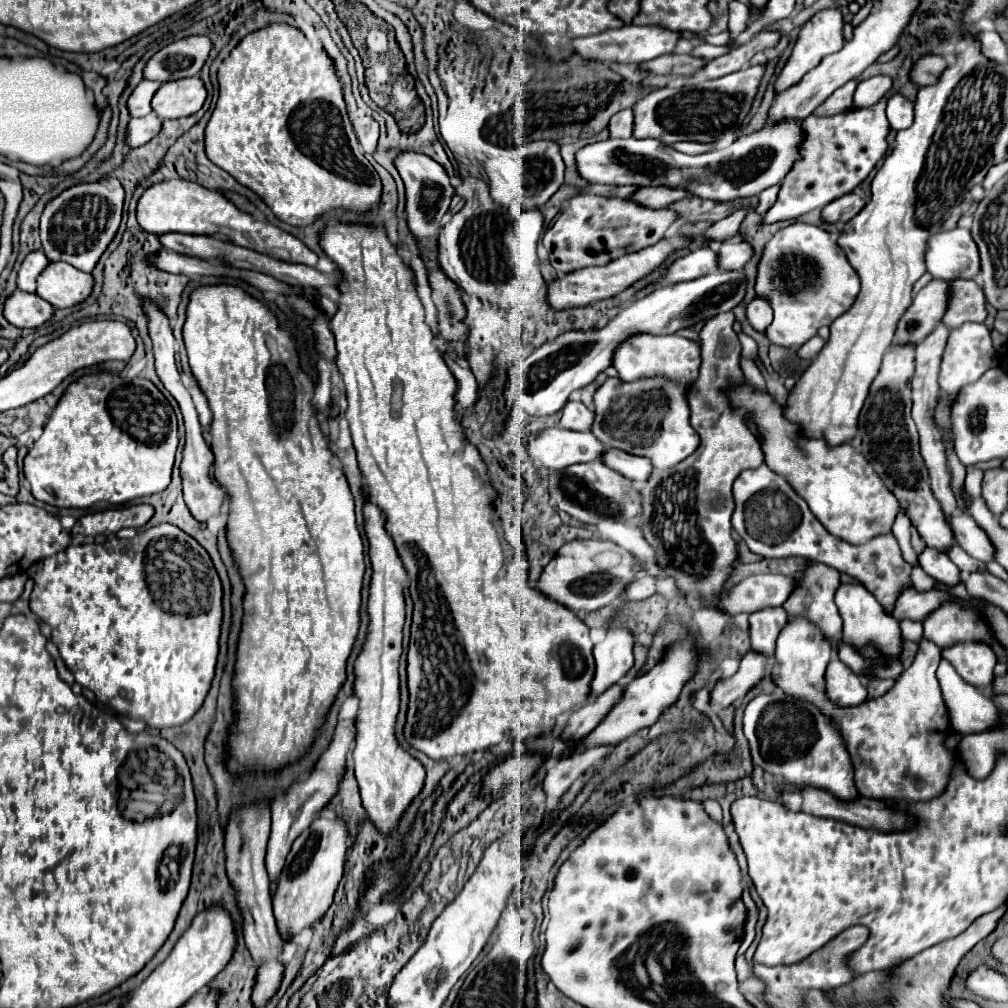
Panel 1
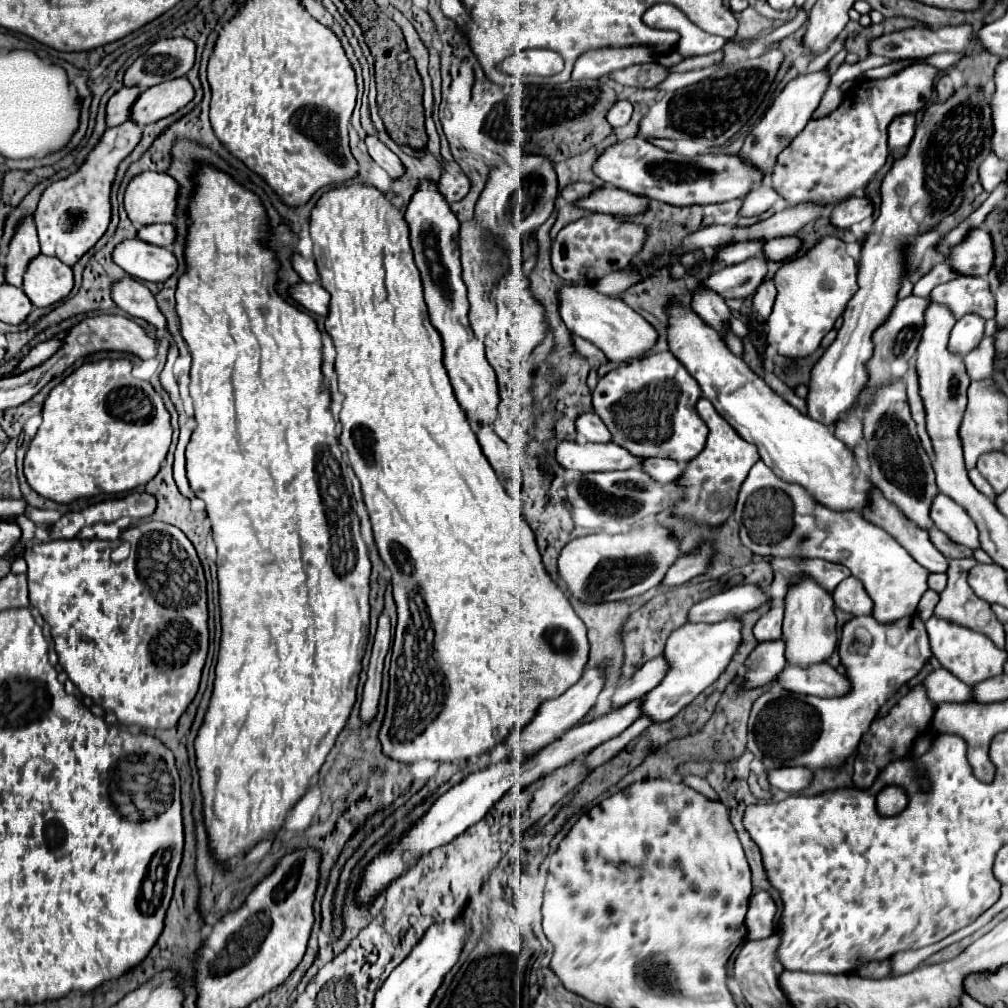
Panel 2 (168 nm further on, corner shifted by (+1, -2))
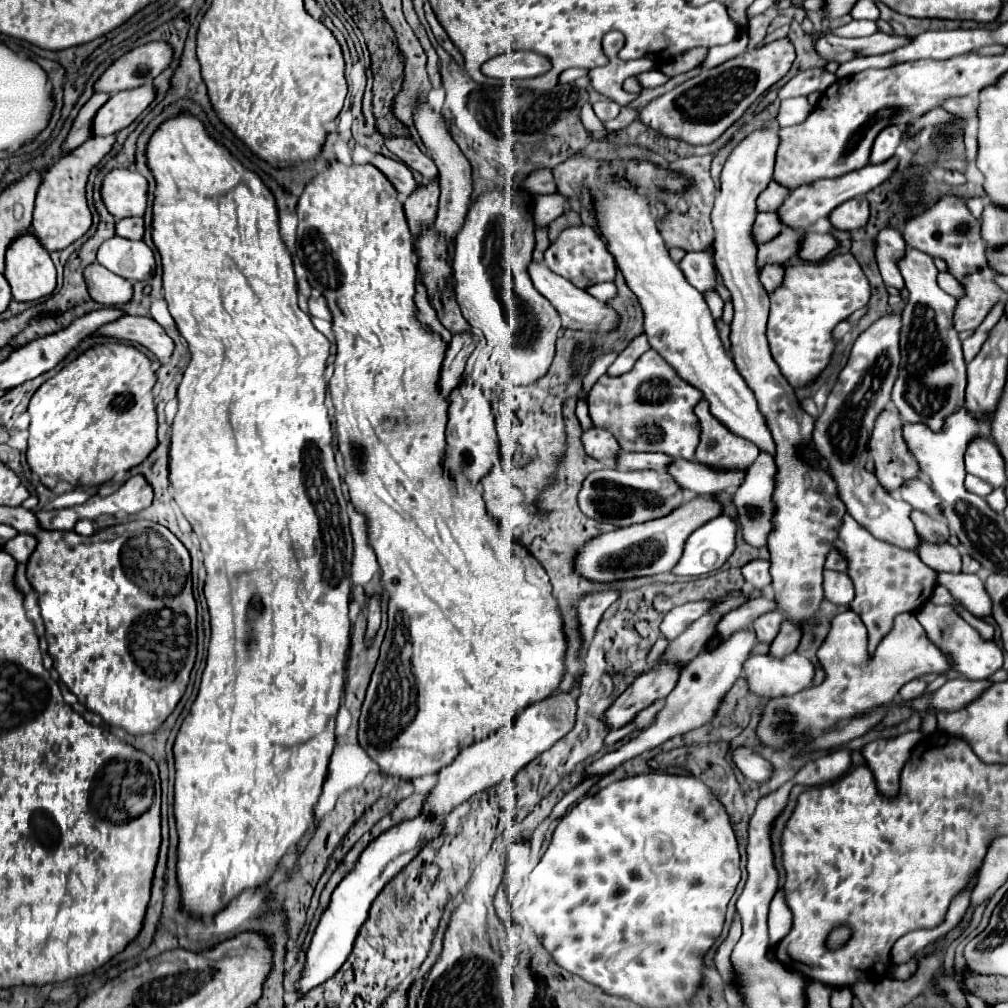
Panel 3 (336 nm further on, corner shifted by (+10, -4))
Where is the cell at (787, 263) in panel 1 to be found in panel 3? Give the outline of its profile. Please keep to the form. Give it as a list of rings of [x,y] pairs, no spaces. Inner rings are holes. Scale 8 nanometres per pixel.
[[[852,253],[834,255],[818,265],[800,263],[796,267],[786,267],[782,285],[770,293],[766,337],[774,361],[794,389],[814,383],[828,367],[836,347],[832,337],[834,327],[848,319],[856,309],[868,305],[868,299],[870,283]]]

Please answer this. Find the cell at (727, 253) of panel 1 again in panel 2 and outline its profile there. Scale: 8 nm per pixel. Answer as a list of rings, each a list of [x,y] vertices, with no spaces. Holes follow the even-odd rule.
[[[775,237],[763,243],[763,255],[767,261],[783,261],[799,251],[799,241],[795,237]]]

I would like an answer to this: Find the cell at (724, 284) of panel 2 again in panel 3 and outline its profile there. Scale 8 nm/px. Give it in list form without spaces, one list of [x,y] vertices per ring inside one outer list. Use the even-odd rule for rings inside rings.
[[[784,229],[778,237],[774,237],[768,243],[762,243],[758,249],[758,265],[766,263],[786,263],[794,255],[798,255],[800,241],[804,233],[798,233],[798,229]]]

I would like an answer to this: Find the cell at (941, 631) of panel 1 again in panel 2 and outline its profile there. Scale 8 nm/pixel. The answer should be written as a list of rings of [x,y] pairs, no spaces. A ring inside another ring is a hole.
[[[968,557],[950,559],[948,562],[949,567],[946,572],[947,587],[939,595],[939,603],[937,603],[933,615],[939,615],[941,619],[949,619],[949,623],[959,623],[963,627],[971,627],[973,631],[979,631],[979,633],[987,635],[999,649],[1005,649],[1005,629],[1003,629],[1003,625],[997,621],[991,605],[987,605],[983,599],[979,599],[977,595],[973,595],[971,587],[967,585],[968,572],[977,564],[976,559],[974,557]]]

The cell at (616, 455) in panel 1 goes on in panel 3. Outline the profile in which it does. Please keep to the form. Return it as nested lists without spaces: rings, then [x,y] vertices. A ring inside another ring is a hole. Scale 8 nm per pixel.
[[[686,459],[672,461],[668,471],[682,489],[706,495],[720,493],[728,487],[738,487],[742,485],[742,477],[746,477],[746,471],[742,469],[738,473],[718,473],[718,469],[710,469],[710,465]]]

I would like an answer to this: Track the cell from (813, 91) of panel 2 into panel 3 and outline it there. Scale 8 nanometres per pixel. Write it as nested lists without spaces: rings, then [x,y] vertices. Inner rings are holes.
[[[758,129],[750,133],[728,157],[722,171],[722,191],[716,197],[712,211],[714,227],[714,265],[722,277],[722,283],[732,293],[734,321],[732,321],[732,357],[734,363],[754,391],[760,413],[764,415],[768,429],[776,443],[776,475],[774,475],[774,521],[768,537],[770,549],[770,575],[776,593],[778,609],[792,621],[802,623],[810,617],[822,597],[822,569],[826,553],[832,549],[834,539],[842,527],[846,513],[844,501],[838,497],[836,481],[820,465],[820,461],[808,461],[804,451],[812,447],[814,419],[800,407],[794,389],[782,377],[774,363],[768,341],[768,293],[760,283],[760,269],[756,263],[758,245],[754,241],[754,219],[758,215],[756,199],[766,189],[774,171],[774,155],[778,149],[776,129]]]

